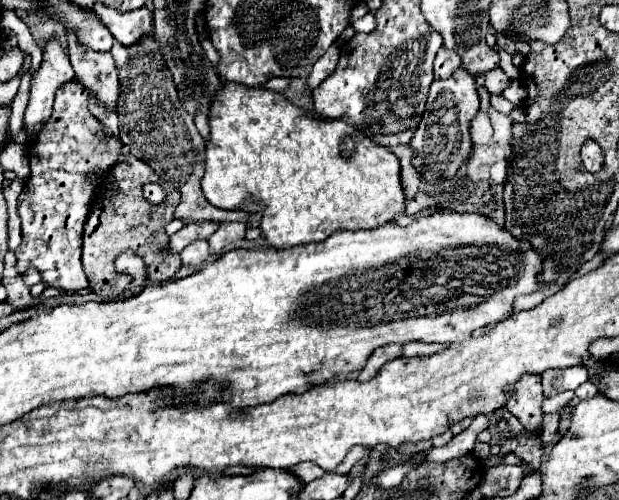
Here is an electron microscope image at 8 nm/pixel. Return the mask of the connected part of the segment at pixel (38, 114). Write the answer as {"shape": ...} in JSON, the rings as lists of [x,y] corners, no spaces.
{"shape":[[[50,39],[44,45],[44,59],[32,79],[30,103],[24,113],[24,127],[30,135],[40,131],[40,127],[50,119],[56,89],[74,79],[74,71],[68,59],[66,47],[58,39]]]}

